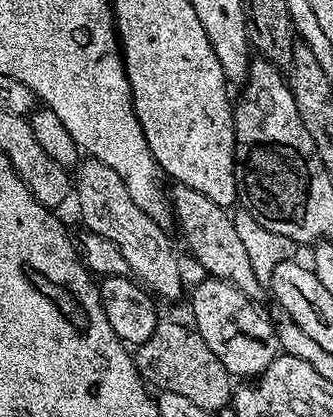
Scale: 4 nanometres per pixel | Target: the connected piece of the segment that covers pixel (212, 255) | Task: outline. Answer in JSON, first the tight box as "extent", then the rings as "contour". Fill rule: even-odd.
{"extent":[171,186,263,300],"contour":[[[174,186],[171,191],[171,202],[176,226],[178,228],[181,226],[190,253],[201,262],[205,273],[214,279],[226,279],[227,282],[234,283],[250,299],[260,300],[263,283],[255,275],[251,259],[248,257],[242,241],[239,241],[239,235],[236,233],[233,223],[234,216],[226,208],[215,205],[215,201],[211,201],[211,197],[203,197],[203,193],[190,187]]]}

